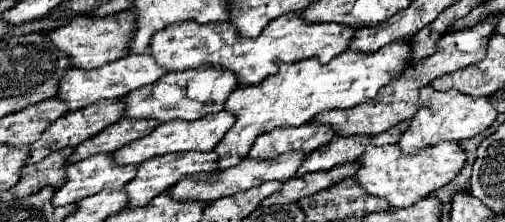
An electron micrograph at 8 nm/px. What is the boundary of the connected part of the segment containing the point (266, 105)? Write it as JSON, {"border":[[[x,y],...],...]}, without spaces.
{"border":[[[397,40],[373,54],[347,50],[329,64],[309,58],[295,64],[281,64],[275,76],[265,78],[255,86],[239,86],[225,102],[225,110],[235,116],[235,124],[213,148],[219,156],[217,166],[231,168],[239,164],[251,150],[257,136],[281,126],[307,124],[315,114],[333,108],[353,108],[365,100],[373,100],[381,86],[397,78],[409,64],[407,40]]]}

